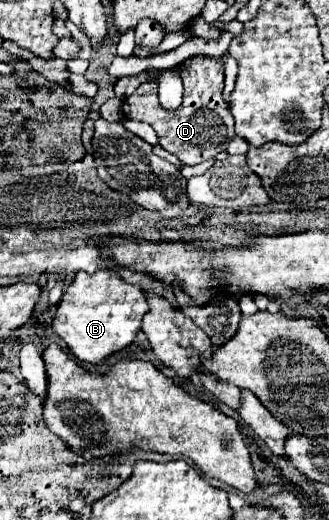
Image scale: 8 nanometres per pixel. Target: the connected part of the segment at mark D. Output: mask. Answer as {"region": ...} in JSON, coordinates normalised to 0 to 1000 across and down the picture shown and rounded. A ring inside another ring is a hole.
{"region":[[[587,108],[574,115],[562,115],[550,123],[550,146],[556,146],[556,196],[538,212],[502,212],[489,200],[483,200],[483,188],[477,188],[477,158],[441,158],[429,162],[386,192],[374,192],[374,223],[386,231],[416,231],[416,235],[447,235],[465,242],[465,250],[477,254],[483,262],[483,277],[532,296],[556,315],[611,315],[635,304],[653,304],[666,292],[684,292],[690,288],[690,273],[702,273],[702,265],[714,262],[714,250],[708,250],[708,227],[696,219],[696,208],[678,192],[678,115],[672,112],[629,112],[629,108]]]}

